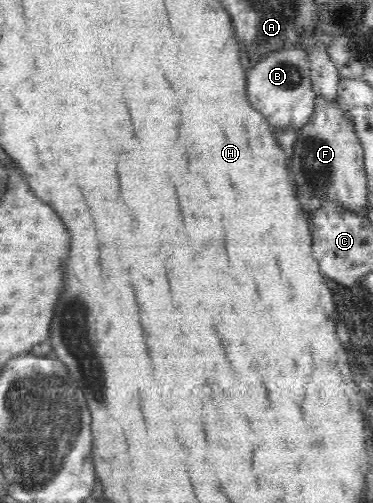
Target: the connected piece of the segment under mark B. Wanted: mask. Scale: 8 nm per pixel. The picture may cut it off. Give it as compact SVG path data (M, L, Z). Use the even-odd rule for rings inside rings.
M285 47L265 53L251 69L247 70L246 90L248 100L265 116L271 128L285 126L304 128L314 112L315 94L310 78L310 61L307 52L298 47Z

